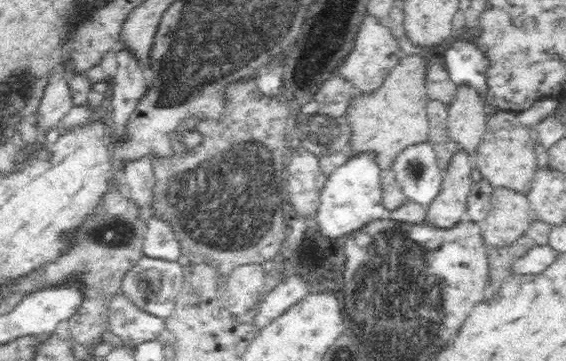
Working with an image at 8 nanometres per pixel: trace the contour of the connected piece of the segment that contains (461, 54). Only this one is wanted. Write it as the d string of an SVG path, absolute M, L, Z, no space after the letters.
M454 38L441 62L447 67L455 84L476 88L480 96L485 98L489 90L486 70L490 62L487 53L478 44L471 40Z

